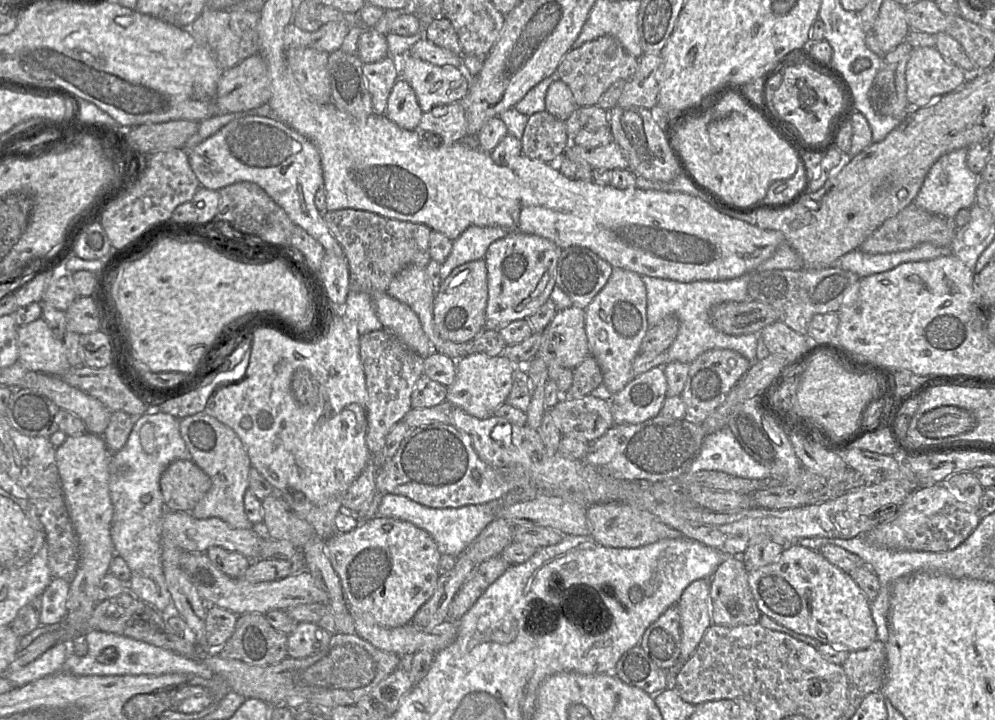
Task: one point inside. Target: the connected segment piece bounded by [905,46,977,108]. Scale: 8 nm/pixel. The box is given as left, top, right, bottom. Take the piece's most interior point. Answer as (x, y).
(929, 75)

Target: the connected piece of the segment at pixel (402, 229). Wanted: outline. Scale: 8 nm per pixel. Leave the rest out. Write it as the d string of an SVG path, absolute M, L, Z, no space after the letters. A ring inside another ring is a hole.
M340 209L323 213L331 234L341 245L347 259L350 289L370 296L385 293L395 276L404 268L414 265L426 267L431 261L431 229L421 223L400 221L376 213Z

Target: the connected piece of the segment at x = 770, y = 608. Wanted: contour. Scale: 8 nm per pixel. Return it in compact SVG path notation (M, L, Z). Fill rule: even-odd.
M799 543L788 544L774 563L749 571L748 582L760 612L796 633L849 652L866 649L877 640L871 602L850 574L834 566L819 551Z

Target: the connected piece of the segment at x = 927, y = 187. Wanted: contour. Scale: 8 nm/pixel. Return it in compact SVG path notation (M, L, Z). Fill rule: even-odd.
M968 148L954 150L940 157L930 168L914 200L921 209L955 218L961 209L969 209L975 204L979 175L974 174L967 166Z

